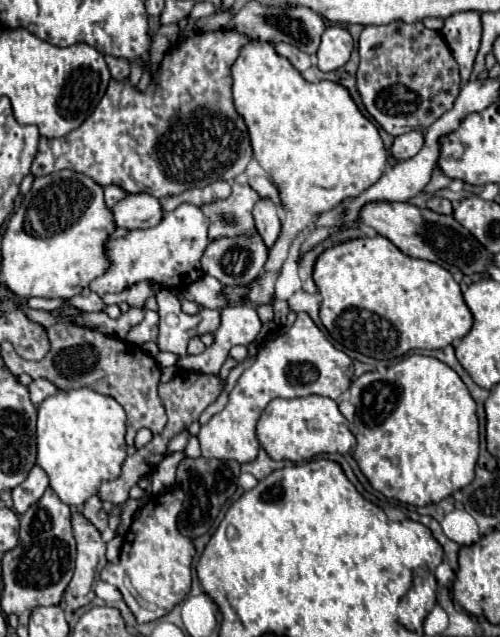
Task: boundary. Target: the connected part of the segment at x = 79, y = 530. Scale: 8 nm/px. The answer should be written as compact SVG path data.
M81 513L73 515L73 531L77 539L77 559L75 559L75 573L71 583L67 585L59 607L63 611L77 611L85 607L89 595L93 597L93 583L99 579L99 571L105 567L105 543L101 533L81 517Z

